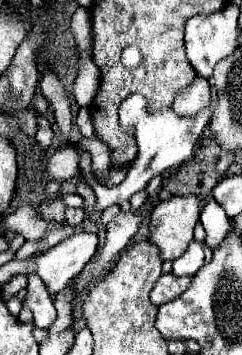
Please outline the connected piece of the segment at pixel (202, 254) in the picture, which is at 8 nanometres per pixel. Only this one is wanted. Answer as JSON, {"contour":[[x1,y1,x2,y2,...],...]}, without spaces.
{"contour":[[192,240,188,250,172,262,172,274,174,276,194,276,198,268,202,268,210,260,212,260,212,250,206,246,206,242]]}

